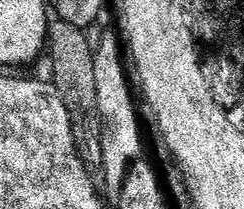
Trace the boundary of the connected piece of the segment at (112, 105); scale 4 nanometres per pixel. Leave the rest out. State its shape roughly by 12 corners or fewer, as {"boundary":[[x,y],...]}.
{"boundary":[[117,31],[94,54],[104,171],[125,177],[142,128],[122,69]]}

